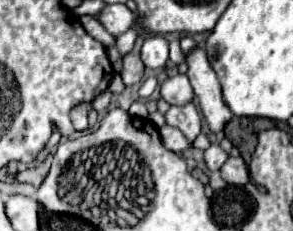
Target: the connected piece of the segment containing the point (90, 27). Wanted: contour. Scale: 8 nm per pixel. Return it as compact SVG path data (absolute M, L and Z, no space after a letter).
M83 17L83 19L81 19L81 23L83 23L85 31L87 31L93 39L97 39L99 43L103 43L105 47L109 47L109 45L113 45L113 43L115 43L115 37L113 37L111 33L107 33L107 31L105 31L105 27L103 27L97 19L93 19L93 17Z

